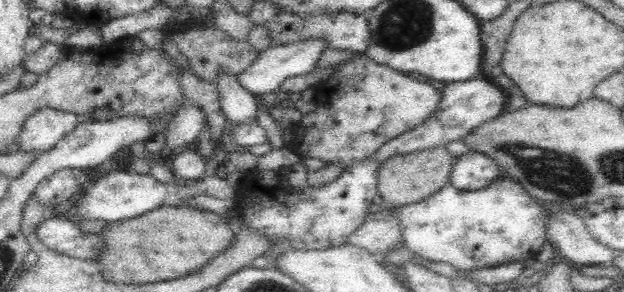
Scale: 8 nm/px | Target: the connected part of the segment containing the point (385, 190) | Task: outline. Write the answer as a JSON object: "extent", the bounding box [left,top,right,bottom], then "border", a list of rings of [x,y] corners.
{"extent":[377,146,454,209],"border":[[[446,146],[389,157],[377,166],[377,192],[389,209],[425,200],[448,183],[454,161]]]}

